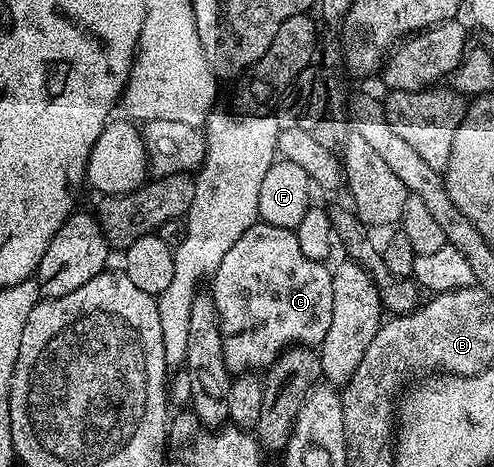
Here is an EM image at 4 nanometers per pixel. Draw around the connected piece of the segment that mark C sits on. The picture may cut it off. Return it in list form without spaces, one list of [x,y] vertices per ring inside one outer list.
[[[261,221],[256,222],[252,227],[246,229],[242,233],[242,237],[235,241],[234,245],[227,250],[215,274],[211,276],[210,282],[212,282],[210,294],[216,302],[216,308],[218,309],[218,321],[220,322],[220,332],[222,333],[222,353],[226,357],[226,365],[229,372],[263,372],[288,347],[303,345],[315,348],[326,337],[326,332],[330,330],[330,321],[334,317],[334,285],[332,284],[332,273],[329,264],[318,259],[306,257],[306,253],[302,253],[302,245],[298,245],[298,237],[295,230],[279,228],[277,225],[266,224]]]

